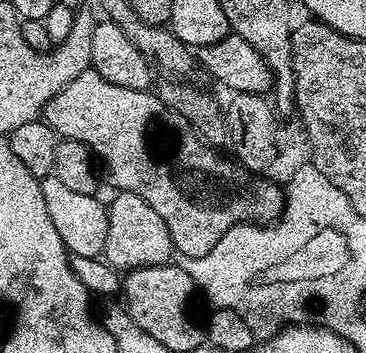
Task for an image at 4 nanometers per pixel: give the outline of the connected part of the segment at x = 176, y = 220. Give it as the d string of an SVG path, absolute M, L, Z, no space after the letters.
M84 71L82 77L74 77L62 93L50 97L44 107L43 122L49 123L62 139L82 141L92 150L102 168L106 183L116 191L138 193L170 229L172 246L180 255L202 257L218 245L224 228L236 223L267 225L275 223L284 212L285 188L263 174L247 171L231 158L223 159L217 148L207 144L188 122L176 111L170 110L151 90L122 89L122 85L110 85L97 71Z

